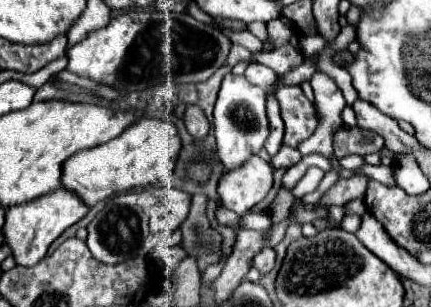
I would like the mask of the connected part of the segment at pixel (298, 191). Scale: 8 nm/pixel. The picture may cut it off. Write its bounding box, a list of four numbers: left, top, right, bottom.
[293,167,325,197]

